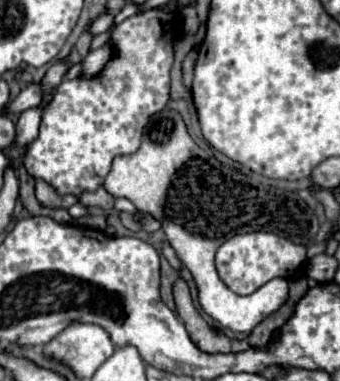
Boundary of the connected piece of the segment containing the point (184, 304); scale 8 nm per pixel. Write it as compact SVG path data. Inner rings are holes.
M183 279L175 281L173 287L173 295L175 295L175 305L177 305L177 313L183 319L189 337L193 339L193 343L205 351L205 353L233 353L233 351L243 351L249 345L245 341L237 341L237 339L229 339L225 333L215 331L207 325L207 321L199 315L199 311L193 307L191 303L191 295L189 295L189 287Z

